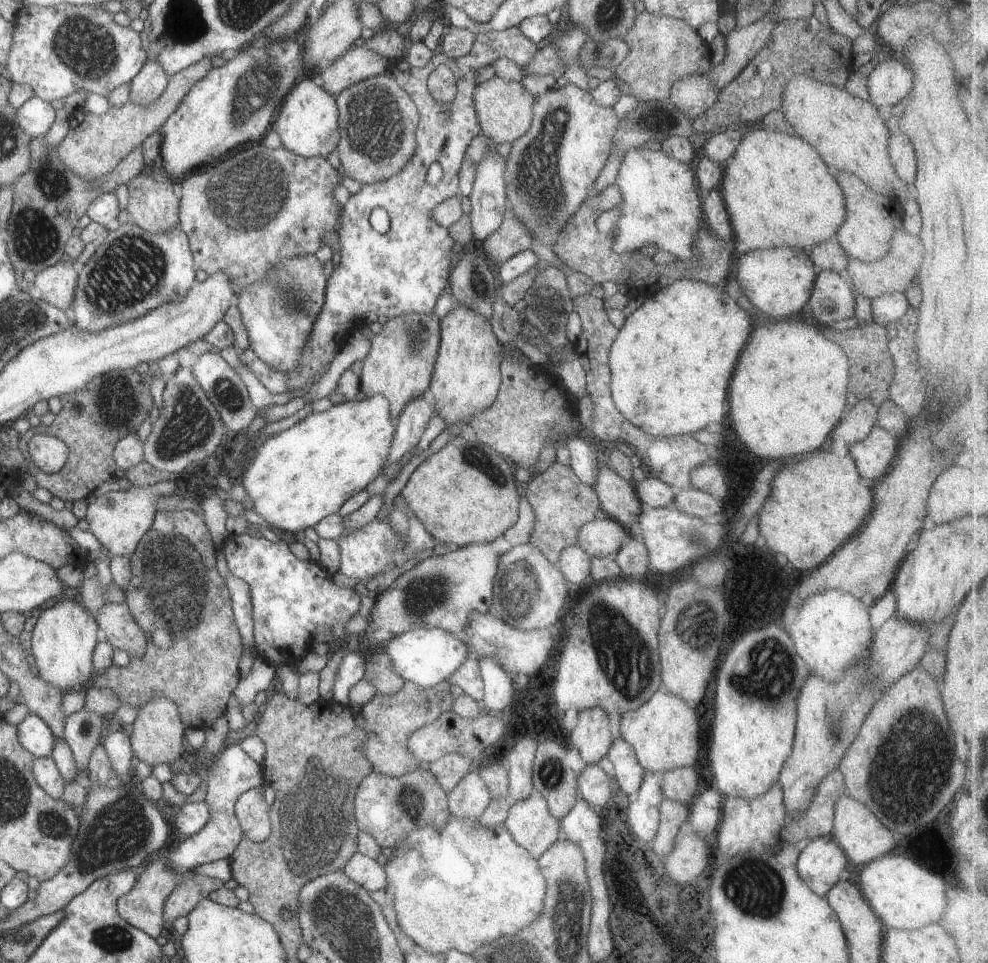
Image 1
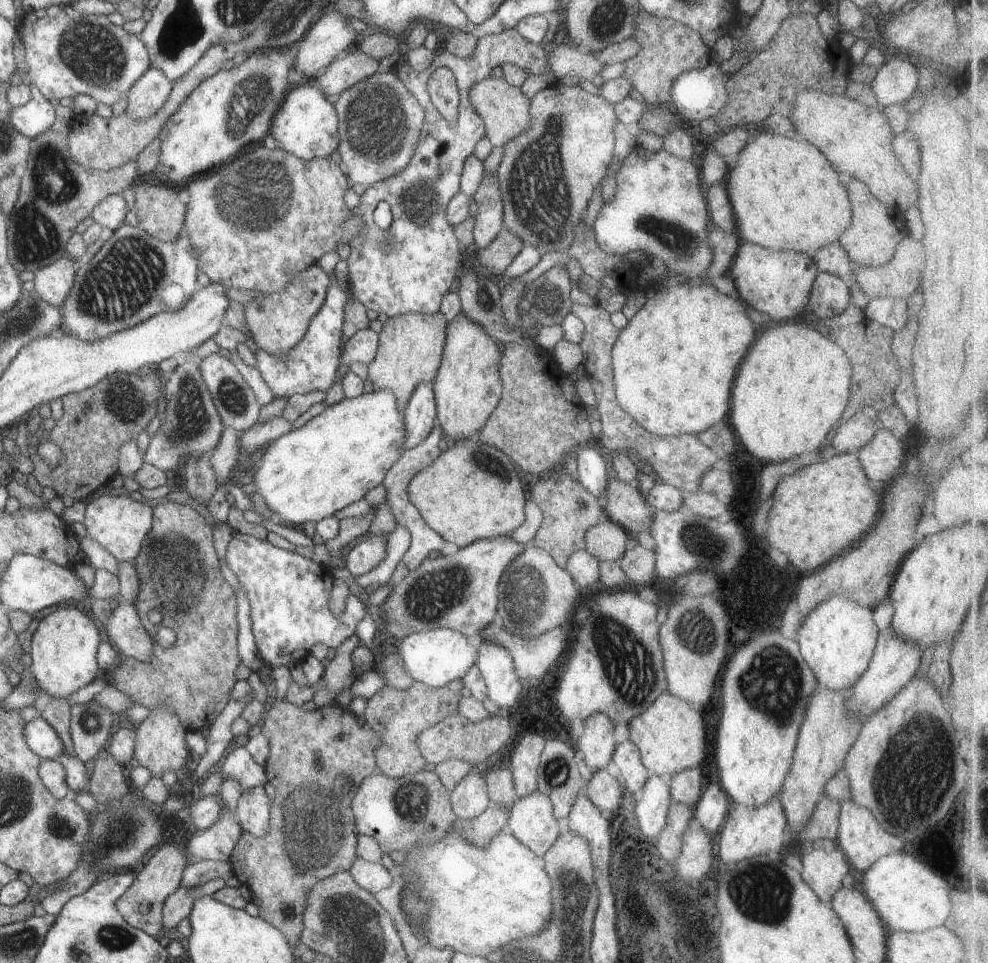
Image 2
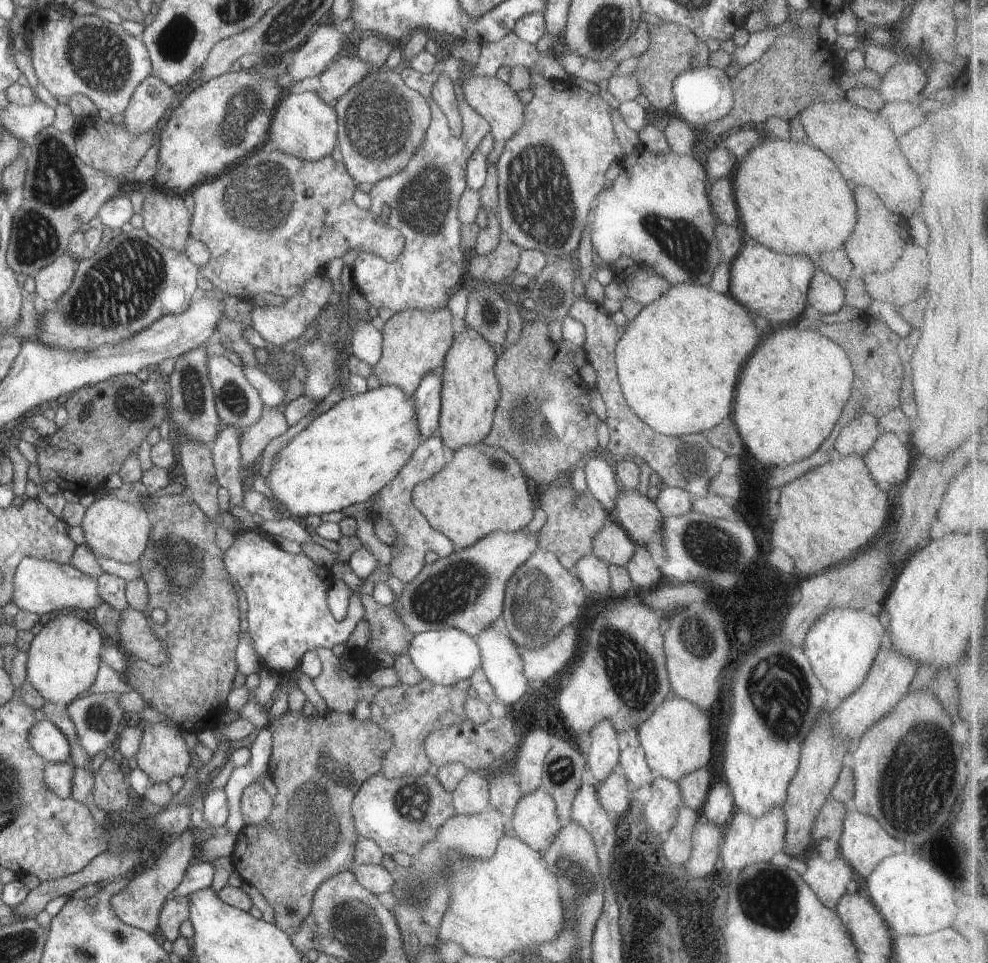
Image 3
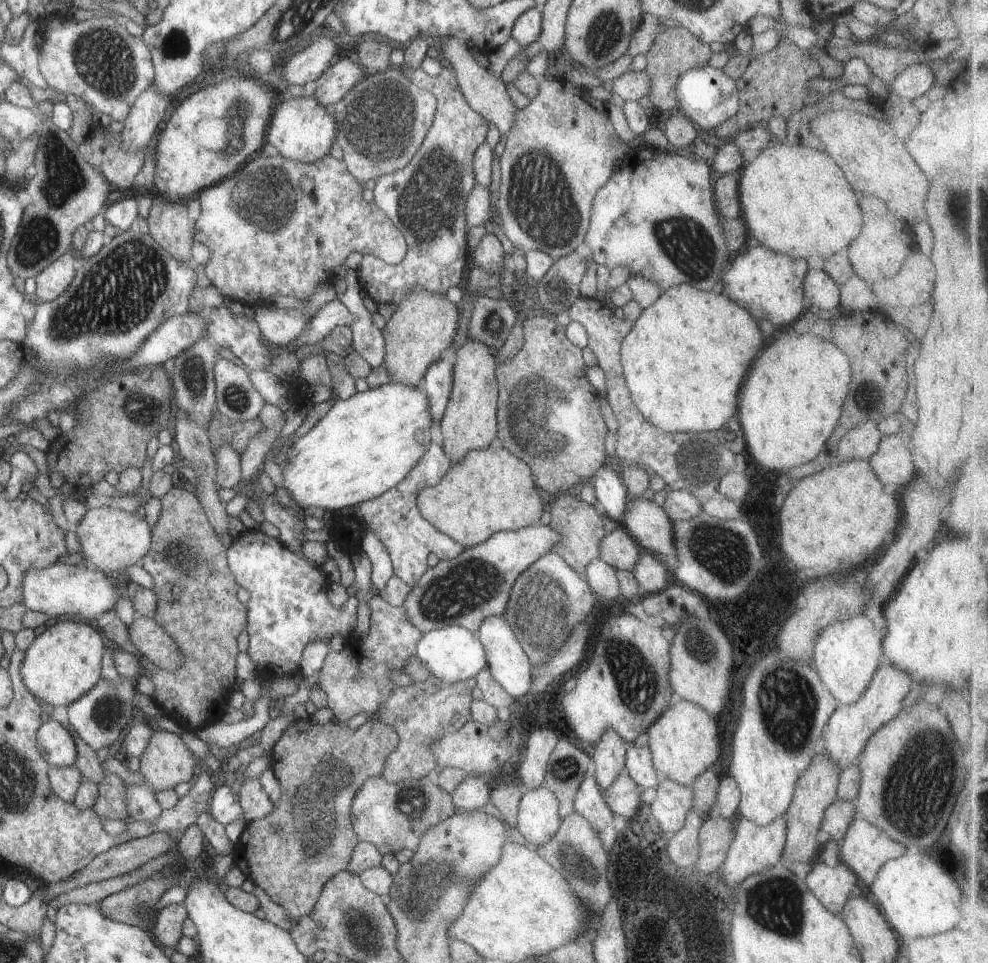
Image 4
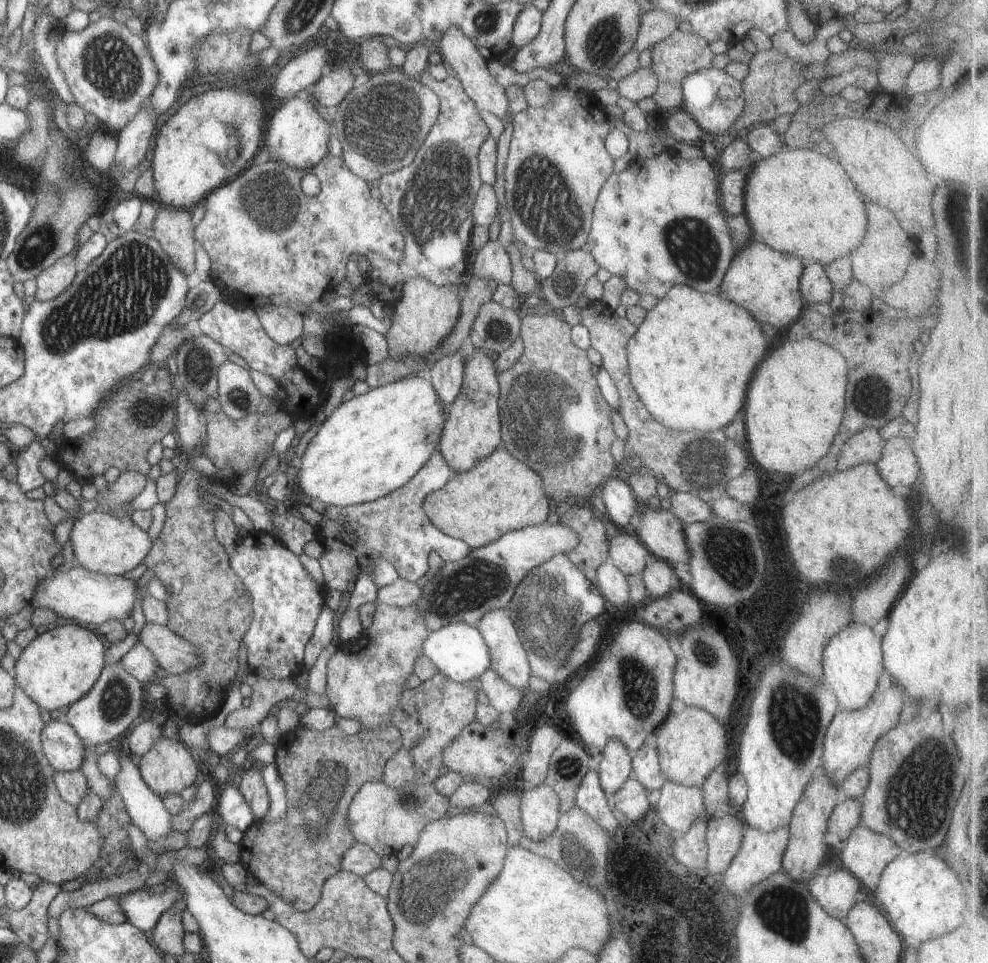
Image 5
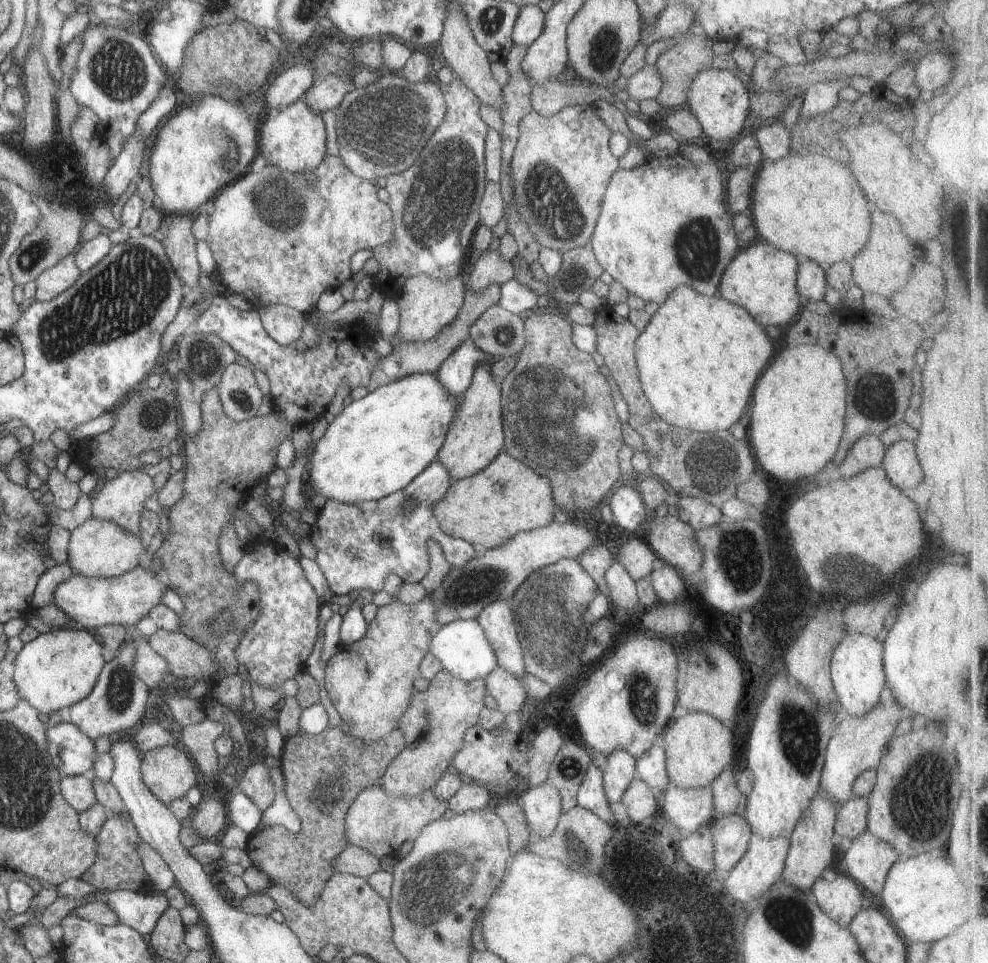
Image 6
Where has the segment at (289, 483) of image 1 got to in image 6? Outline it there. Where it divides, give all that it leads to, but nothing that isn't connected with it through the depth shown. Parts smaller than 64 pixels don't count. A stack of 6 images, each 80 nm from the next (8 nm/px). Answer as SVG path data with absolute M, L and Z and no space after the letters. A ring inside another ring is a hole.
M416 373L400 380L391 382L390 384L381 386L372 392L369 392L361 399L353 400L353 402L346 406L329 424L325 434L320 439L315 439L312 452L310 452L310 470L309 479L316 492L320 492L328 499L340 501L343 503L358 504L364 501L378 500L393 492L402 490L415 476L418 476L423 470L426 470L430 463L437 458L439 450L444 444L446 435L448 434L451 424L454 422L459 402L454 395L438 380L435 373Z

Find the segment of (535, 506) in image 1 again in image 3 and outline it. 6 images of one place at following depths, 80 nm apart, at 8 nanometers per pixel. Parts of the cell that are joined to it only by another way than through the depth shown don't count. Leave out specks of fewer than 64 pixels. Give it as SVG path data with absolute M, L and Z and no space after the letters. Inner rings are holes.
M558 482L539 489L538 504L548 518L539 531L539 550L553 552L569 571L574 572L576 563L583 556L592 555L593 538L604 528L610 514L590 493L578 494L573 488L561 487Z

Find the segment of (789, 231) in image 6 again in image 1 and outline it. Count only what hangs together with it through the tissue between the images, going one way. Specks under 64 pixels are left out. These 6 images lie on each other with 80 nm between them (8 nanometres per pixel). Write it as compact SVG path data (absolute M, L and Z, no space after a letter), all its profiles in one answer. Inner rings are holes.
M760 126L752 130L746 128L735 155L724 165L720 191L734 229L734 264L730 268L730 277L734 277L735 262L742 253L784 247L811 250L820 242L828 242L846 218L842 190L830 176L820 154L811 144L785 130L773 131Z

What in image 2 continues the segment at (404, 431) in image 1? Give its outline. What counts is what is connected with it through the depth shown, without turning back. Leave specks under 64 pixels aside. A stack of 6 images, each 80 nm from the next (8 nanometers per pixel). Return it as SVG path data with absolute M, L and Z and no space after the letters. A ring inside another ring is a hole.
M421 382L403 410L406 429L405 450L418 446L437 426L437 404L433 382Z

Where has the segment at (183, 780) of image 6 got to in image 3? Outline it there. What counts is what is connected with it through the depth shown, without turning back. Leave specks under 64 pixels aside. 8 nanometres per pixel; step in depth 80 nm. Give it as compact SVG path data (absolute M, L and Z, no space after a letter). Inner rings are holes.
M165 722L162 723L142 723L144 734L139 744L139 751L136 753L136 762L138 769L142 770L148 775L152 784L156 783L170 783L175 777L188 778L192 773L192 756L189 748L181 736L181 730L167 726Z

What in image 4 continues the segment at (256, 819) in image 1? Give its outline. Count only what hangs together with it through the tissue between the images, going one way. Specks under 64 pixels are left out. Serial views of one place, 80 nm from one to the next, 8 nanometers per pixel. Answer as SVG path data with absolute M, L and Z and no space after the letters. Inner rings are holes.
M257 777L246 779L240 785L237 795L244 811L244 820L248 823L264 818L275 809L275 804L271 801L268 794L266 794L260 779Z

